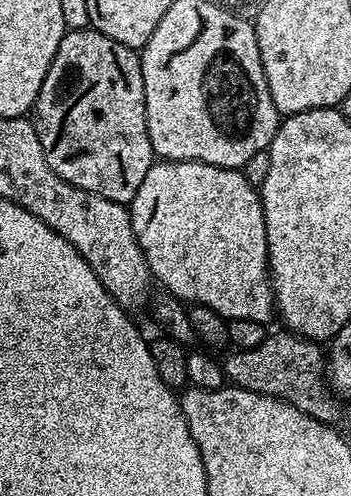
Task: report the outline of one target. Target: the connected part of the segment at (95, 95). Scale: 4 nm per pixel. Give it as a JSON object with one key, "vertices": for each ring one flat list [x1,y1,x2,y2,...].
{"vertices":[[70,30,48,66,48,74,40,86,40,94,32,109,34,129,44,146,48,166,72,186,100,194,117,204,129,205,134,199,144,174,156,162,152,142,148,138,146,95,139,53,112,38,93,30]]}

